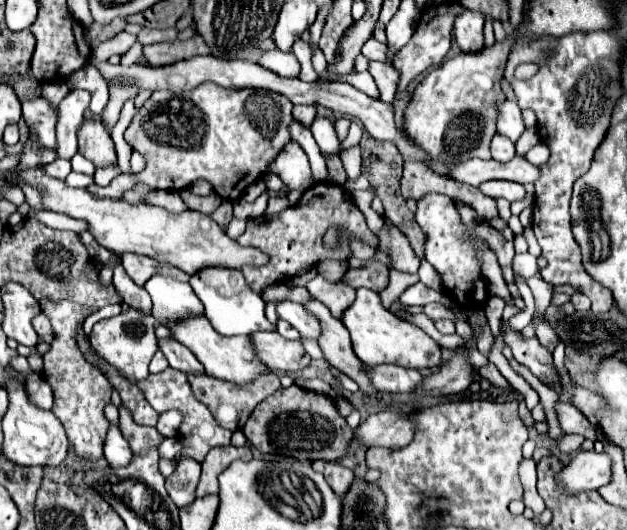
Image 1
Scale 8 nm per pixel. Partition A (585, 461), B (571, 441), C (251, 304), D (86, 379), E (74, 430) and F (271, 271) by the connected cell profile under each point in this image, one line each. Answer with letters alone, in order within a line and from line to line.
A
B
C
D E
F

